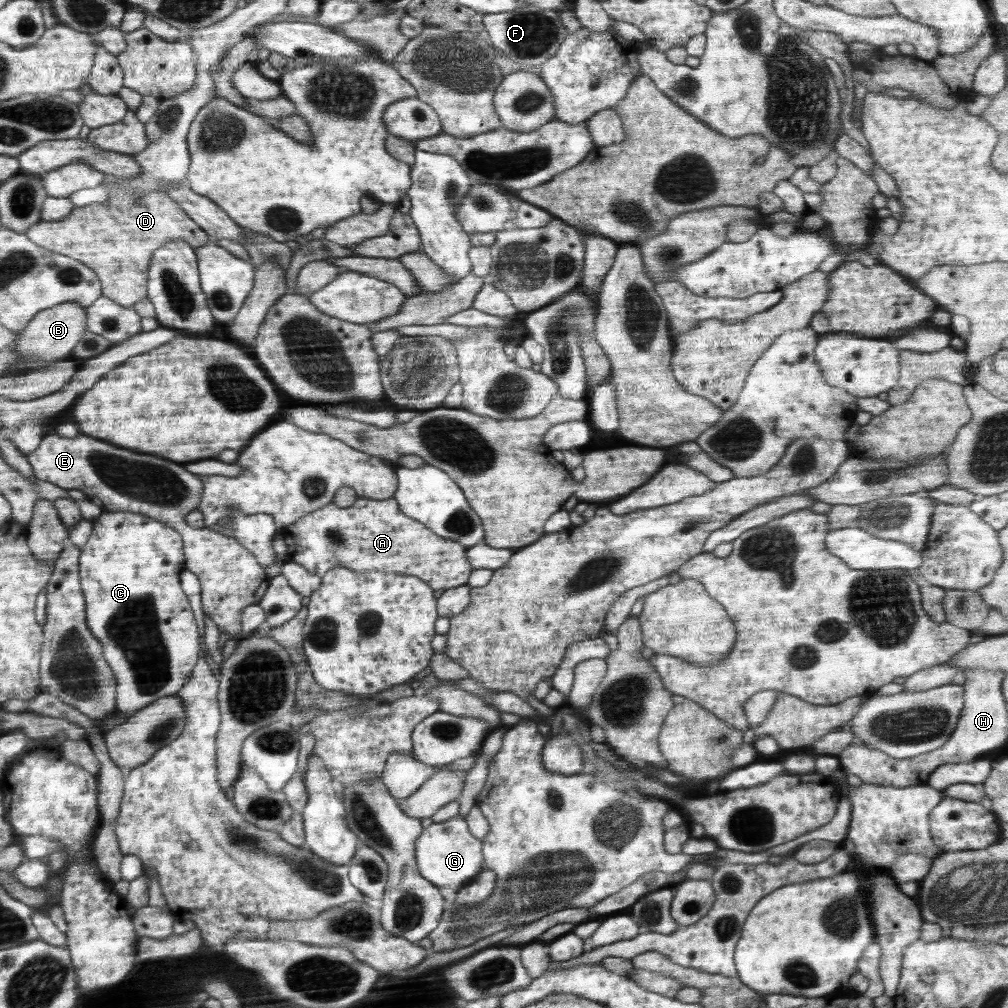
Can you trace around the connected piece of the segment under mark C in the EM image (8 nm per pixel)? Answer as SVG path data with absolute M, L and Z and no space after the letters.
M102 511L102 514L93 520L94 523L92 532L81 549L80 556L80 577L81 589L85 594L86 604L90 604L90 608L86 608L86 612L90 612L90 628L94 628L94 636L101 641L104 646L105 659L109 662L112 669L113 676L117 680L117 703L116 712L123 716L136 715L142 708L149 707L151 703L163 697L177 694L190 677L194 670L194 665L197 663L200 652L200 638L198 636L198 627L196 619L194 618L192 609L190 608L189 600L184 594L180 582L180 572L185 568L183 540L182 536L174 530L143 514L136 514L134 512L109 512Z

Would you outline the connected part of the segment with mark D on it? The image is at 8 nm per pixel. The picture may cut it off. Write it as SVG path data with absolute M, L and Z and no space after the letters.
M118 179L108 183L109 197L103 205L90 204L84 208L75 207L61 220L41 221L32 226L25 236L34 244L42 245L51 252L72 257L88 265L101 280L106 298L123 307L149 298L148 267L152 254L166 242L183 240L194 250L206 245L212 238L206 235L186 215L174 200L165 193L152 192L135 197L130 185L120 185Z

